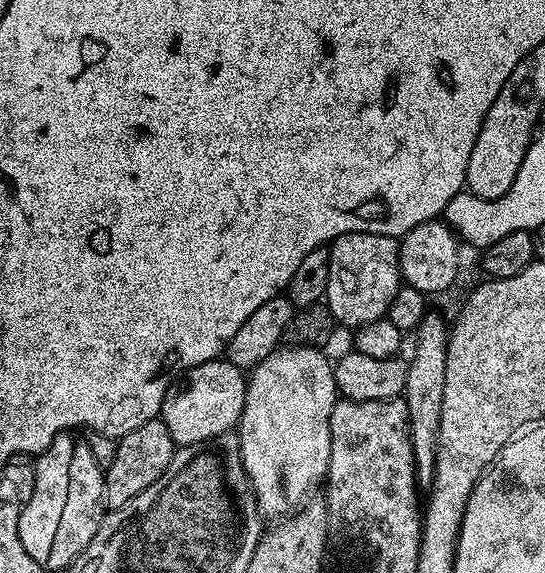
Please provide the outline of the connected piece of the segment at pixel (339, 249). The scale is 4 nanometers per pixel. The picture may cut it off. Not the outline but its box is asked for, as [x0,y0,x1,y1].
[324,233,403,327]

